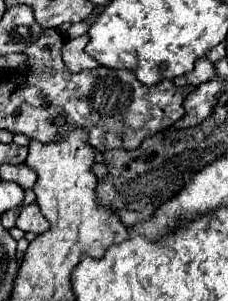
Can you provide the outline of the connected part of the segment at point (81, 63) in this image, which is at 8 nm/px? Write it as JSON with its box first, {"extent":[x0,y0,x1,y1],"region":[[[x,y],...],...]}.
{"extent":[63,35,97,71],"region":[[[81,35],[75,39],[67,39],[63,45],[63,61],[69,71],[85,71],[85,69],[95,69],[97,61],[85,53],[85,45],[89,41],[89,35]]]}

